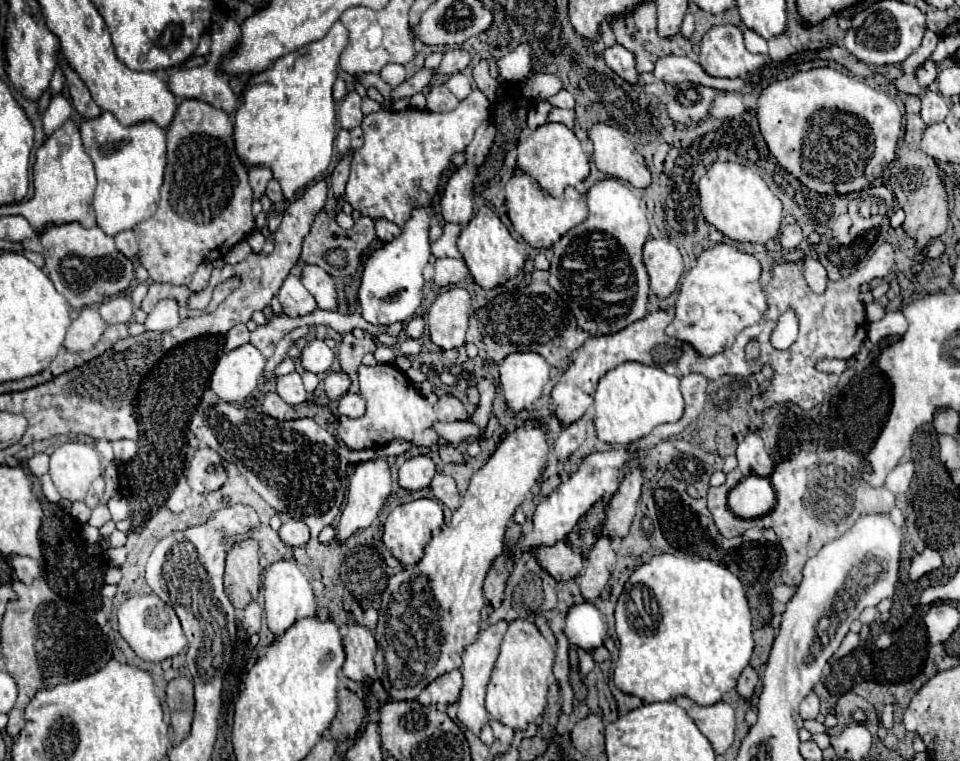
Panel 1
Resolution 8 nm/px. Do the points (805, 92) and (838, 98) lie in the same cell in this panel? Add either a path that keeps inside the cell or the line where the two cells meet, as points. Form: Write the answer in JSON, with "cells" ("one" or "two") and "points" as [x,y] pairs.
{"cells":"one","points":[[822,96]]}

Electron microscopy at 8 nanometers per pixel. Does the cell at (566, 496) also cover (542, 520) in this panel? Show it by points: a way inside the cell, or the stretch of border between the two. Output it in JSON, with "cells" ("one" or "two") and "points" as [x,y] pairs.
{"cells":"one","points":[[566,511]]}

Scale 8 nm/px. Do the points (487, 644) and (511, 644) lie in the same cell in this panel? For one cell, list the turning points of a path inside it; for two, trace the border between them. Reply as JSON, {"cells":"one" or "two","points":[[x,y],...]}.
{"cells":"two","points":[[491,720],[488,711],[486,711],[485,696],[491,679],[492,669],[500,652],[502,639],[506,634],[509,624]]}

